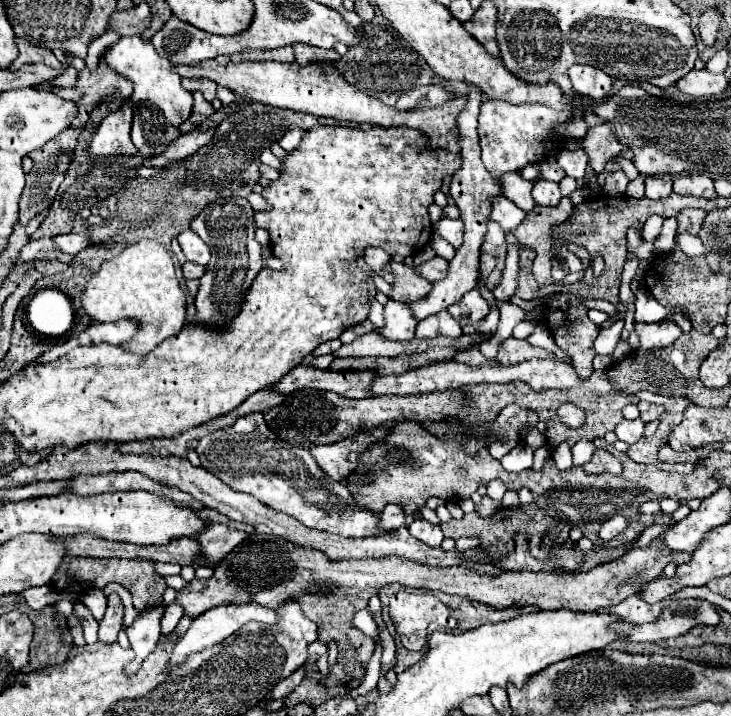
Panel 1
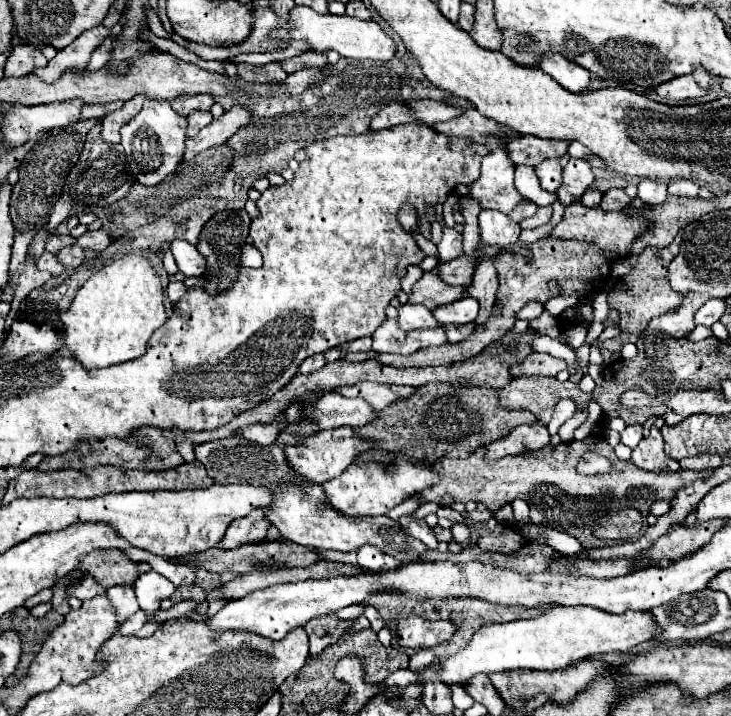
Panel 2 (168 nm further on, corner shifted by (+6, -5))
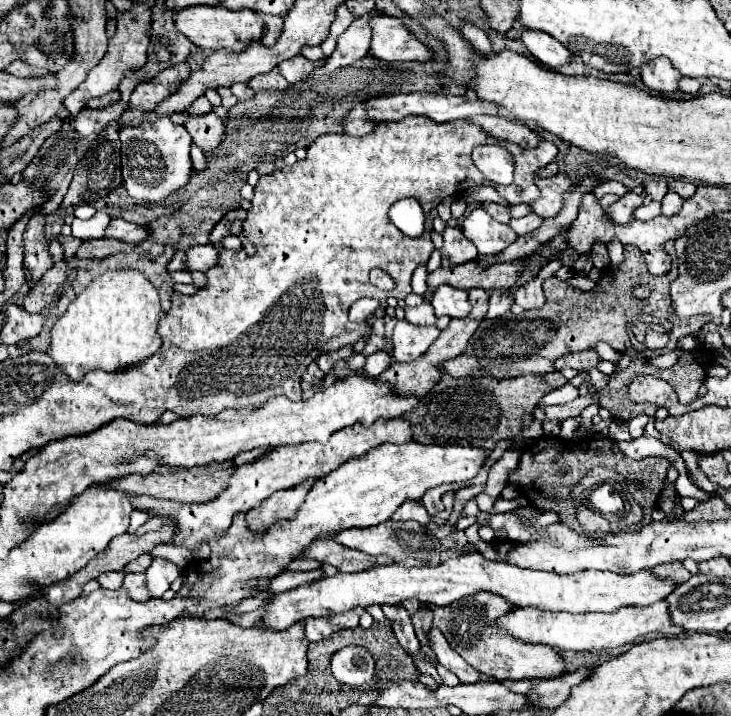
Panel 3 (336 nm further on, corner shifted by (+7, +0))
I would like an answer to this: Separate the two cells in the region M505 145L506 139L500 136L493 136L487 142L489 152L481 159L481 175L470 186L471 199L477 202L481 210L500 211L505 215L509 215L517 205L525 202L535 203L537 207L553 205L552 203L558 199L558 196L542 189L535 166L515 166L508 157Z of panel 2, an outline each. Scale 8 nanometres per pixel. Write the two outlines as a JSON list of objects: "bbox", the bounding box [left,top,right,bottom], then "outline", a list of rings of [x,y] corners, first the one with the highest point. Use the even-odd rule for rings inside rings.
[{"bbox":[470,136,529,215],"outline":[[[493,136],[486,146],[489,152],[481,159],[481,175],[470,186],[471,199],[481,210],[509,215],[517,205],[529,202],[515,186],[515,164],[509,159],[506,139]]]},{"bbox":[515,166,558,207],"outline":[[[515,166],[515,186],[521,195],[528,198],[529,202],[535,203],[537,207],[551,206],[558,199],[555,193],[542,189],[535,166]]]}]

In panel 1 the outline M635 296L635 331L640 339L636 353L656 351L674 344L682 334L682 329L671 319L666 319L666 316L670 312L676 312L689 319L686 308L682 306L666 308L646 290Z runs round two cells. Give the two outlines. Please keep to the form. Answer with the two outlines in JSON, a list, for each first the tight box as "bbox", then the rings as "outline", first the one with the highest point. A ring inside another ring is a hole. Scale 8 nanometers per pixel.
[{"bbox":[634,291,689,323],"outline":[[[648,291],[639,292],[635,294],[635,314],[634,322],[642,323],[654,323],[661,322],[661,320],[666,319],[666,316],[670,312],[676,312],[682,314],[685,318],[689,319],[689,314],[686,308],[682,306],[674,306],[674,308],[666,308],[662,306],[660,302],[655,300],[655,298]]]},{"bbox":[635,319,682,353],"outline":[[[664,319],[654,323],[635,323],[635,331],[640,339],[636,353],[656,351],[671,346],[682,334],[682,329],[671,319]]]}]

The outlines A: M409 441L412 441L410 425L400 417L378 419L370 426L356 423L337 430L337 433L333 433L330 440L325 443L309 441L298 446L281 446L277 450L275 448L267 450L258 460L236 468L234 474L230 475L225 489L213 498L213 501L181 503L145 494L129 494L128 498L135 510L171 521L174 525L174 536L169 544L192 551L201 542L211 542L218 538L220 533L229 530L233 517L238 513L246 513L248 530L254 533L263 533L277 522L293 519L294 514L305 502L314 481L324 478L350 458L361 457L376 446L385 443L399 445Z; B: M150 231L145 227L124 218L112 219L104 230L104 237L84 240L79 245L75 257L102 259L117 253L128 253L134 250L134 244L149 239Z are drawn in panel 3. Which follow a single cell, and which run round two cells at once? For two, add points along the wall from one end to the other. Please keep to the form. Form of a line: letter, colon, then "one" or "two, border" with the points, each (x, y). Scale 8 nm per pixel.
A: two, border (313, 481), (307, 480), (291, 488), (277, 490), (267, 499), (245, 512)
B: two, border (103, 237), (115, 238), (133, 245)

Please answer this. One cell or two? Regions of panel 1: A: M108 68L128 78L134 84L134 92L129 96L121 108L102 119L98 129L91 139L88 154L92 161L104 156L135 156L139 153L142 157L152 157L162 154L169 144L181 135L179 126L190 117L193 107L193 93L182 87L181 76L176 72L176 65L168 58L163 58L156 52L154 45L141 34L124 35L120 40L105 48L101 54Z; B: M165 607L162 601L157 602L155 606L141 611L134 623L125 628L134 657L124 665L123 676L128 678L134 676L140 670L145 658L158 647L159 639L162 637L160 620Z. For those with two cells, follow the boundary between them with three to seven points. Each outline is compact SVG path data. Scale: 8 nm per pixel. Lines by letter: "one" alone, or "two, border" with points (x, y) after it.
A: two, border (127, 101), (132, 105), (130, 138), (138, 152)
B: one

